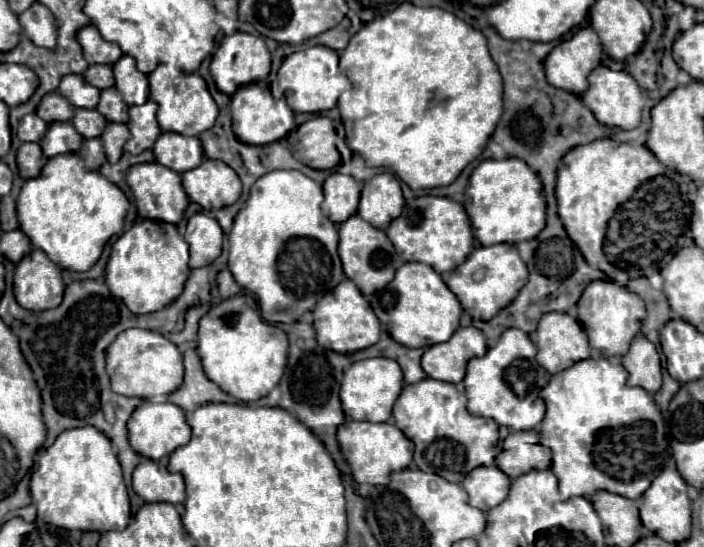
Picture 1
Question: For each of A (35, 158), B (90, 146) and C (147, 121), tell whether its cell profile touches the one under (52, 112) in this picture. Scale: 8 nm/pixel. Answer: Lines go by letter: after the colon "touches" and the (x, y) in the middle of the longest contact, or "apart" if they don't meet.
A: apart
B: apart
C: apart

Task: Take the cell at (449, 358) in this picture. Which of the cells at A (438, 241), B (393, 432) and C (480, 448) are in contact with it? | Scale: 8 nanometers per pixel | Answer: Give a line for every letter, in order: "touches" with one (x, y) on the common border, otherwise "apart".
A: apart
B: apart
C: touches (442, 380)

